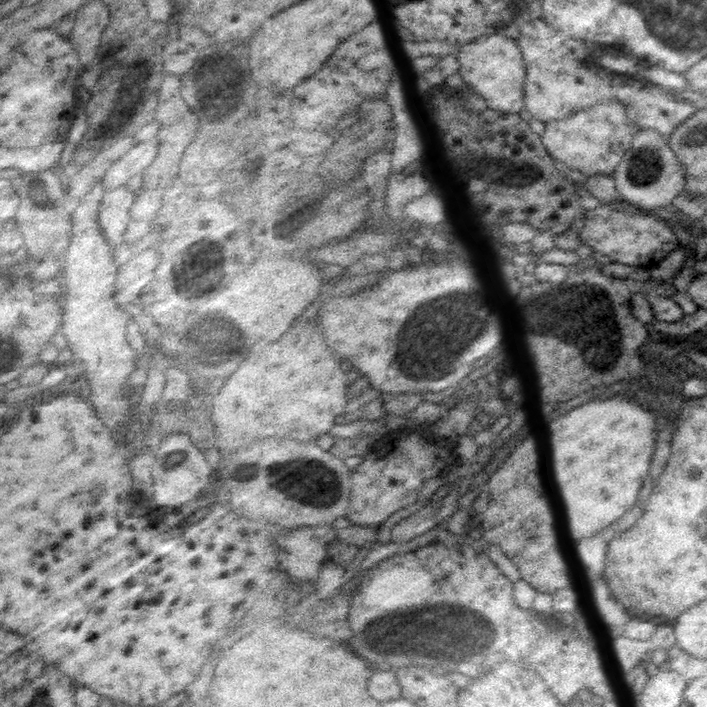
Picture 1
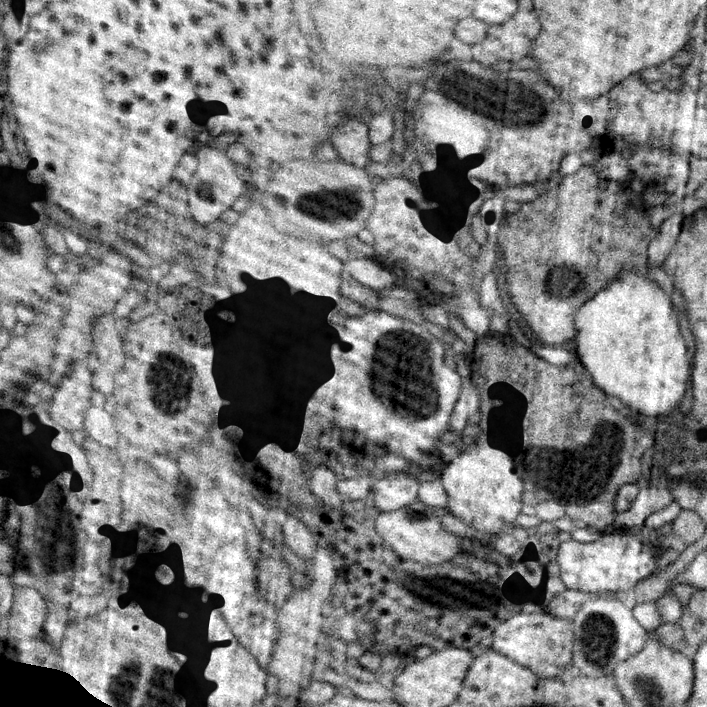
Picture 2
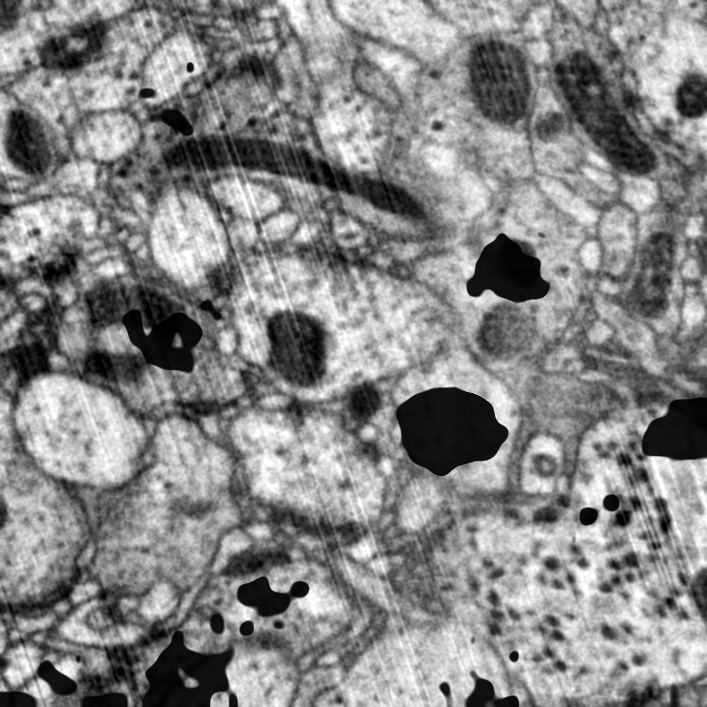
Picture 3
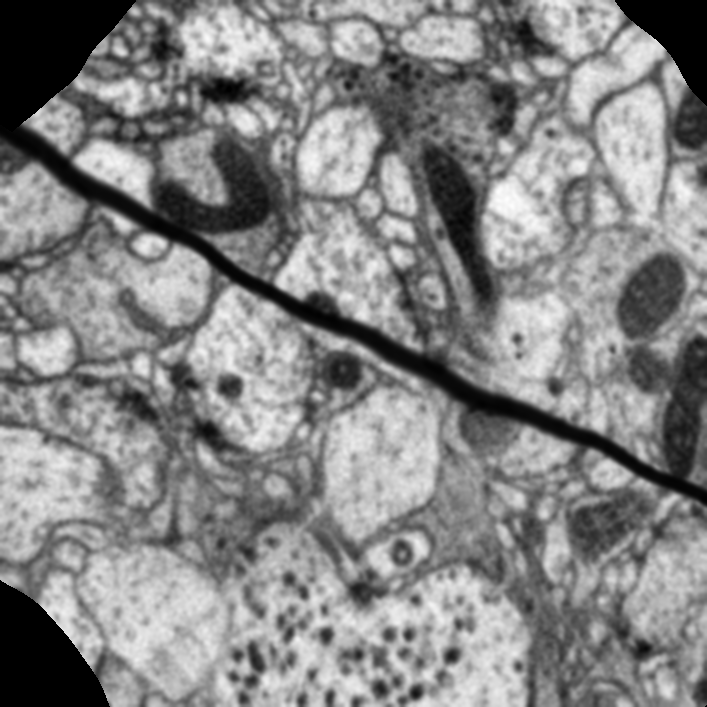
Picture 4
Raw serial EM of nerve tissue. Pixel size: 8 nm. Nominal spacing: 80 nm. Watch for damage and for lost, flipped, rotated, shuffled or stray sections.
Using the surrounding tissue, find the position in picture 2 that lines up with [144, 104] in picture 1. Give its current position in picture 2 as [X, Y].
[71, 523]

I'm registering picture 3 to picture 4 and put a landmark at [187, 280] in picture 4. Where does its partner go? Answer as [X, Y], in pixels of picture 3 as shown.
[197, 452]

